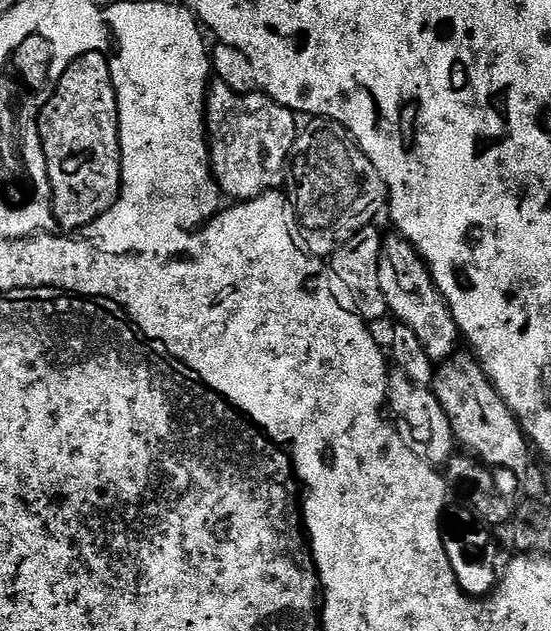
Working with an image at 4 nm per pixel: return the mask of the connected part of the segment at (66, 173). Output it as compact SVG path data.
M84 54L82 58L77 58L77 66L73 66L73 70L69 70L69 74L65 74L65 82L61 82L61 94L53 96L53 106L49 106L49 110L45 110L45 118L37 121L37 127L41 133L41 141L39 145L49 150L49 160L51 164L49 170L53 170L53 186L57 186L57 194L55 195L61 206L67 208L67 206L81 206L81 211L77 211L72 221L77 225L81 226L81 222L89 222L89 218L93 218L93 214L101 214L101 210L105 210L105 206L109 206L109 202L113 202L113 185L117 182L117 166L113 161L121 154L121 135L119 133L119 122L115 117L109 118L112 114L115 114L113 107L113 86L109 86L109 74L105 74L105 70L101 70L101 66L105 66L104 54Z

